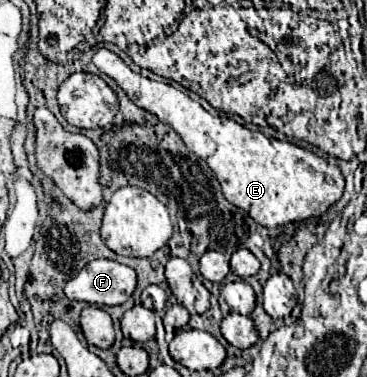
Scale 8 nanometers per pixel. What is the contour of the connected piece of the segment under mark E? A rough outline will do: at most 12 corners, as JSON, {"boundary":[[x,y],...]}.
{"boundary":[[109,49],[93,63],[271,229],[319,217],[339,167],[211,115]]}

